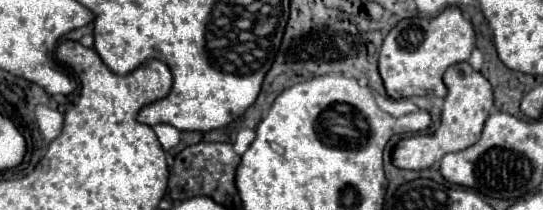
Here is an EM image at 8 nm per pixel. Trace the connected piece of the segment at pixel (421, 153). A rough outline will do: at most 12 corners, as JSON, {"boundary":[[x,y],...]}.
{"boundary":[[469,62],[449,66],[441,126],[399,140],[393,164],[431,168],[479,140],[493,90]]}

